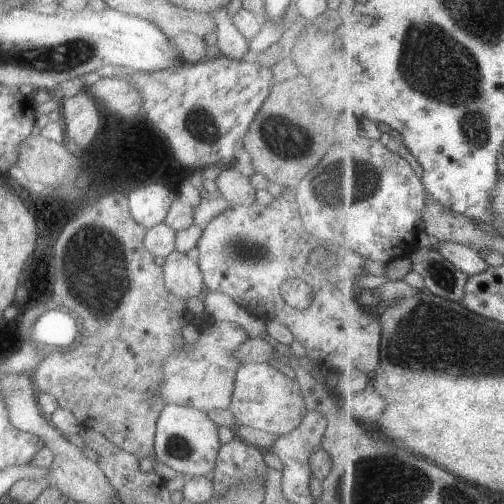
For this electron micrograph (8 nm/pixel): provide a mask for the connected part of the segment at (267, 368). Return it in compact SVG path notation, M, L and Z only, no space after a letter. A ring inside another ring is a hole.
M266 363L240 364L234 375L234 390L228 410L237 425L270 433L275 437L292 432L307 413L298 383Z

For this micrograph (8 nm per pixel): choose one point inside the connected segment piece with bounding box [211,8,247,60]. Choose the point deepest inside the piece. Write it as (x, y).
(230, 42)

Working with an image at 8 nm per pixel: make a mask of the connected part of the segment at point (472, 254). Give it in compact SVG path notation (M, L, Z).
M432 241L437 251L441 252L445 259L453 262L457 268L465 272L469 277L485 272L489 267L487 260L480 255L479 250L457 242Z

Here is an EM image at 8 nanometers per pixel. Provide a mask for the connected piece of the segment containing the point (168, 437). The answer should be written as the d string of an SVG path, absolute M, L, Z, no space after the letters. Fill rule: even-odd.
M182 405L164 406L156 419L153 444L156 460L188 478L211 475L221 446L217 428L209 413Z

